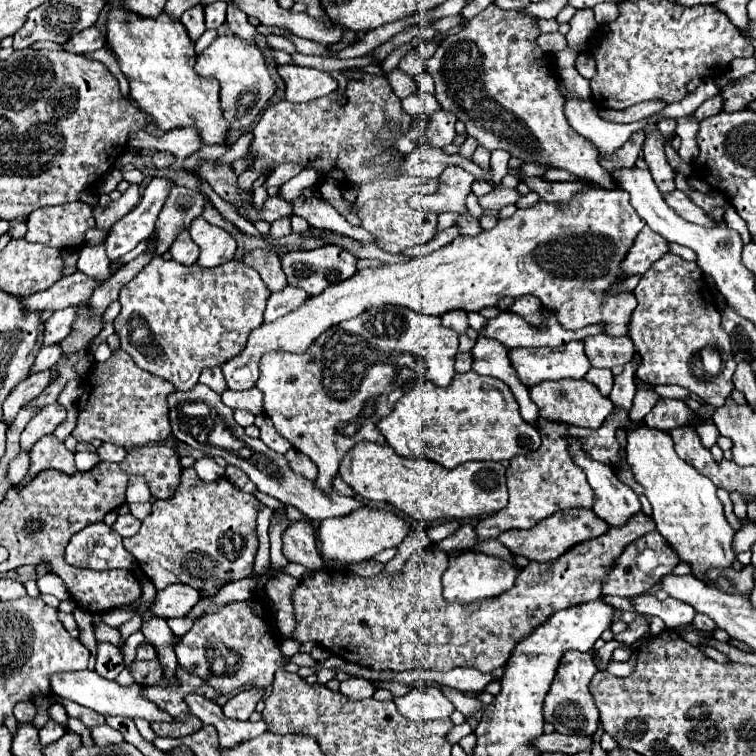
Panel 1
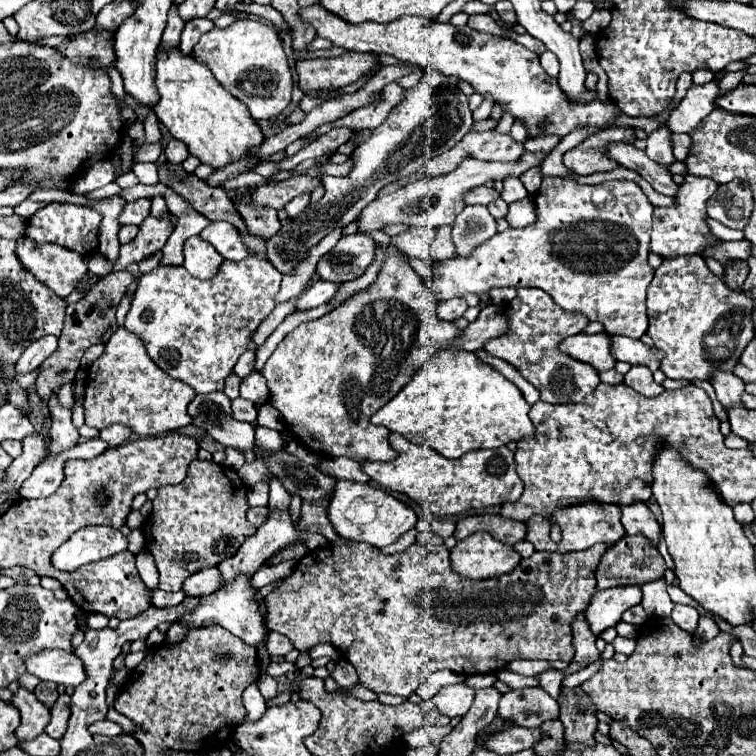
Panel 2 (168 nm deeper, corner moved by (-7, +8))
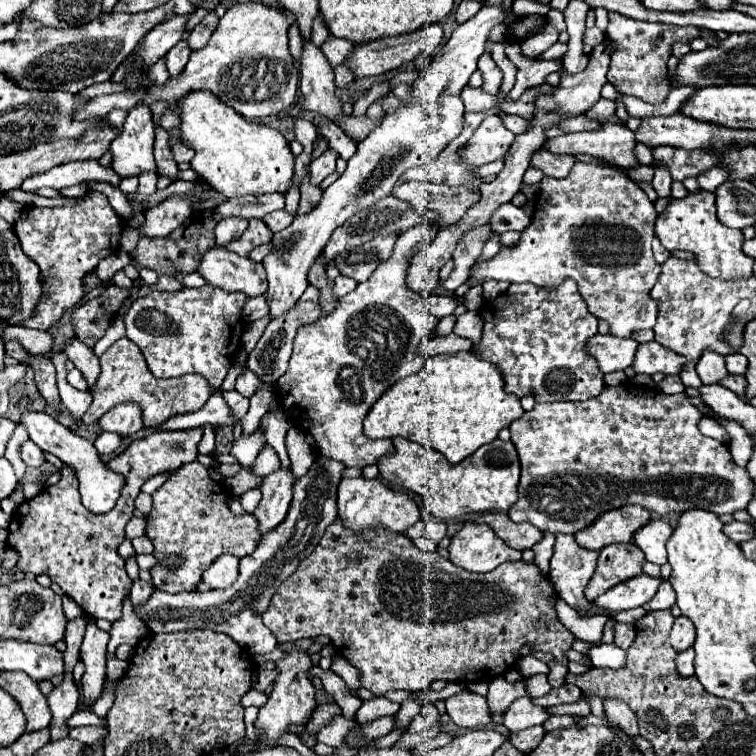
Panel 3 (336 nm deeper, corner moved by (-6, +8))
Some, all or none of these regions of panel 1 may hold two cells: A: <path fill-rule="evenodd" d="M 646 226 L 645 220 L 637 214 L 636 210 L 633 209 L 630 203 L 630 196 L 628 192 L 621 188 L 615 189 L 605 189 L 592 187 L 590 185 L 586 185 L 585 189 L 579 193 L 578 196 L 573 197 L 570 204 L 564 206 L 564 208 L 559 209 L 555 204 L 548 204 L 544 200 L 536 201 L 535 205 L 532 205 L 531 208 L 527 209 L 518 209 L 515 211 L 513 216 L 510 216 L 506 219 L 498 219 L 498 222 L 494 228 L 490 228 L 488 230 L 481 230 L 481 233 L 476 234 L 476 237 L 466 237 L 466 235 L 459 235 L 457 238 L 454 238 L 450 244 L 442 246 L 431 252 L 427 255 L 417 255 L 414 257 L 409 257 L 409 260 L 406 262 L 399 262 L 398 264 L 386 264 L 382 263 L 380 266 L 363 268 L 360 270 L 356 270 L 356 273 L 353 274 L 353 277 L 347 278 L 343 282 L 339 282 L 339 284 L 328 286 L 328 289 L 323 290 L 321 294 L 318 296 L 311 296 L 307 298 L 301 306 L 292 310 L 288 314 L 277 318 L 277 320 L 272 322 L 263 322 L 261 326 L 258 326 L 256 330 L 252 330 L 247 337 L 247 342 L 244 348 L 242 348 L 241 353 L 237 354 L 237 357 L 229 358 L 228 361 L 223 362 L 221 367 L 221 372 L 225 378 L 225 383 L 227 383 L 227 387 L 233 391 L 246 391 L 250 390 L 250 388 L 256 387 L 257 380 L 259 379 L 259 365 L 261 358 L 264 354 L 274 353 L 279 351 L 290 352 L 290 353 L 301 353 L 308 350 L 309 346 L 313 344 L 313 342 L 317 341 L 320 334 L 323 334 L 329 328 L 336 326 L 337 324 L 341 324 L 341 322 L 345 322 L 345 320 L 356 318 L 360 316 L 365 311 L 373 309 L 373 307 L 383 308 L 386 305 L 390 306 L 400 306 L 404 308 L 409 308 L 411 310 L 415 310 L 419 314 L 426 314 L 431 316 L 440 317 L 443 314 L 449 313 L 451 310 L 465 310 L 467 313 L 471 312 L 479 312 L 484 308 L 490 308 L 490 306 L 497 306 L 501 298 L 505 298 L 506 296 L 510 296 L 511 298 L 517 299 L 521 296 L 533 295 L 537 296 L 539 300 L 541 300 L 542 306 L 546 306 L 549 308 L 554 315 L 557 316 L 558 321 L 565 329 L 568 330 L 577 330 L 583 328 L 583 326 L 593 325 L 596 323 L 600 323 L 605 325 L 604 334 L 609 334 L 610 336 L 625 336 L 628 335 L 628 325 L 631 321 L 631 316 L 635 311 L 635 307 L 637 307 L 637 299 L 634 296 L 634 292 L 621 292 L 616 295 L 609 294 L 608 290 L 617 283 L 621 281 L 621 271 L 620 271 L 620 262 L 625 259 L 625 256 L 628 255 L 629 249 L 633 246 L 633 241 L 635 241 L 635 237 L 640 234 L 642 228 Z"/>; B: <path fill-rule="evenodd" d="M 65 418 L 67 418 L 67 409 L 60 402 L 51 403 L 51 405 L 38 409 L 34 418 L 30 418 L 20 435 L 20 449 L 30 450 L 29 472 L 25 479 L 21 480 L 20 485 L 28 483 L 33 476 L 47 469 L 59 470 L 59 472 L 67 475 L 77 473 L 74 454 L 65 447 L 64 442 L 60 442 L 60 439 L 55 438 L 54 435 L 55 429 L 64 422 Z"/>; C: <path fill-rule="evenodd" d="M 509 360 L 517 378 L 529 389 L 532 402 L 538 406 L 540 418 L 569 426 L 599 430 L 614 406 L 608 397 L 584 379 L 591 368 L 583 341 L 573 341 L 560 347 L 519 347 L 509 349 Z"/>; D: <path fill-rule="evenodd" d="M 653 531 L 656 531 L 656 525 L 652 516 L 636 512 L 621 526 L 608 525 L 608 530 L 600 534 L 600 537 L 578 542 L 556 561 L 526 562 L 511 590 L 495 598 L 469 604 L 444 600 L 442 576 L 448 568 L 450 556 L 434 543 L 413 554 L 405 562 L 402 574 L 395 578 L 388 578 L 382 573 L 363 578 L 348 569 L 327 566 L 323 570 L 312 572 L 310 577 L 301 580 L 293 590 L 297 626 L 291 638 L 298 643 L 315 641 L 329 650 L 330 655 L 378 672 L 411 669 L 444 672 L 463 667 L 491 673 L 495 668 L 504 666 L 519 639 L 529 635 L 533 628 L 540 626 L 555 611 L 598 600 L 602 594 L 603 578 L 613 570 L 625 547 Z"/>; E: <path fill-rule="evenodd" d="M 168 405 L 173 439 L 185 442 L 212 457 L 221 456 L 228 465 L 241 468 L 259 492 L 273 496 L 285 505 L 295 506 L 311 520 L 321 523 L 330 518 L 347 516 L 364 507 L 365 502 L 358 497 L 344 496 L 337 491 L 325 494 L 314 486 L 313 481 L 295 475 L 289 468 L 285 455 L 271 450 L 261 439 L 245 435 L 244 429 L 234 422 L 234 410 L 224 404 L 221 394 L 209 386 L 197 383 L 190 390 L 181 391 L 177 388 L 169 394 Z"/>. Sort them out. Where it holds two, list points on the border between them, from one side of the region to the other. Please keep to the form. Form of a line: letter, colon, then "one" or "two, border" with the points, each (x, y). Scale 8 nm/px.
A: one
B: two, border (53, 433), (42, 436), (31, 449)
C: two, border (583, 379), (572, 377), (556, 380), (546, 379), (527, 388)
D: one
E: one

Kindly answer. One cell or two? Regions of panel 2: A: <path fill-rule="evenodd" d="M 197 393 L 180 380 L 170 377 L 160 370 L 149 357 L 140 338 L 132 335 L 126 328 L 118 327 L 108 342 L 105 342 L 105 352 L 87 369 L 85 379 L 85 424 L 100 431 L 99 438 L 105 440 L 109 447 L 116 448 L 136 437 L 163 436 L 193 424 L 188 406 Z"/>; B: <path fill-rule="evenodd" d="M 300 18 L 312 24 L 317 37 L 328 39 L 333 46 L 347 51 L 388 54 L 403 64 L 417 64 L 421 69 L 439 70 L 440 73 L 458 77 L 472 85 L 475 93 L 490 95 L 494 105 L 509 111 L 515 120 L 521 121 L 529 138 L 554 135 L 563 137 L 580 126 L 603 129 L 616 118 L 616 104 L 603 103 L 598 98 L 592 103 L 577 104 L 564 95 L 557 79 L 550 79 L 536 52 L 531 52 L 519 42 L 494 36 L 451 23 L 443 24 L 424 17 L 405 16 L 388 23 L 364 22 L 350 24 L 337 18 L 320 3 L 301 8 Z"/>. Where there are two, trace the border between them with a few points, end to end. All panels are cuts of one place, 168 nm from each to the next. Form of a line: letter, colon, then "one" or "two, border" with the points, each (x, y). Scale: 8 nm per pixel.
A: two, border (99, 430), (111, 423), (119, 423), (127, 425), (136, 436)
B: one

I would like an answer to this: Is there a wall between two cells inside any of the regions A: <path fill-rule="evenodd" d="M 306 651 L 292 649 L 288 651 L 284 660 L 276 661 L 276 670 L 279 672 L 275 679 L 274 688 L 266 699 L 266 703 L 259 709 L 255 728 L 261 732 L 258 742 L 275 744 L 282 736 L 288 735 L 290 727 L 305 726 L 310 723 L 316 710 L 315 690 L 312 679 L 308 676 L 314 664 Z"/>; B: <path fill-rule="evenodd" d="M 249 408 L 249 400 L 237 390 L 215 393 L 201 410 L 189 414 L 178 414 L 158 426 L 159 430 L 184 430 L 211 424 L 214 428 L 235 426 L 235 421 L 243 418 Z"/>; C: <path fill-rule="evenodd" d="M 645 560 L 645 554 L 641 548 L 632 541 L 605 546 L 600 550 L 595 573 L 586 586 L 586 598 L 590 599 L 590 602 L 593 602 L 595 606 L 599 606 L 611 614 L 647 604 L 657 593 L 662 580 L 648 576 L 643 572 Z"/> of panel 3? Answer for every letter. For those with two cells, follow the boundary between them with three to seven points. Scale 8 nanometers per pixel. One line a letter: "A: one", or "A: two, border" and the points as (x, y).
A: one
B: two, border (220, 393), (222, 399), (237, 419)
C: two, border (643, 573), (625, 581), (620, 581), (592, 601)

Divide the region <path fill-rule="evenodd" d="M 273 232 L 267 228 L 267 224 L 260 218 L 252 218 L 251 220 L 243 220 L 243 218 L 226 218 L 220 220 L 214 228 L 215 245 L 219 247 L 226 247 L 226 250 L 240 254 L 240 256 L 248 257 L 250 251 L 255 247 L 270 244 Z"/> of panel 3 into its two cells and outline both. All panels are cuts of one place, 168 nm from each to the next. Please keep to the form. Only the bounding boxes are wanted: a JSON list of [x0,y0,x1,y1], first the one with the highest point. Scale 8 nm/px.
[[214,217,248,247],[226,218,273,257]]

